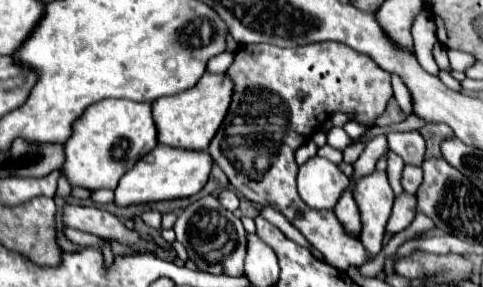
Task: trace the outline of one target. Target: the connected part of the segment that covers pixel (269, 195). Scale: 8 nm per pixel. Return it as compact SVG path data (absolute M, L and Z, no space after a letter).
M318 42L318 44L298 46L292 50L270 44L240 46L226 76L234 82L232 102L224 122L220 124L216 136L208 146L208 154L224 170L234 190L260 206L268 204L278 212L282 212L306 236L306 240L324 254L326 262L332 264L334 268L348 270L350 266L362 266L368 260L372 260L360 238L346 230L346 226L336 218L332 208L310 210L310 206L306 206L306 202L298 198L298 190L294 186L298 168L298 164L294 162L294 150L300 144L304 144L316 128L324 124L324 114L330 116L334 112L344 112L350 120L358 124L364 124L368 128L374 126L376 118L382 116L388 100L392 98L390 74L382 70L378 64L374 64L374 60L368 54L356 52L354 48L342 42Z

